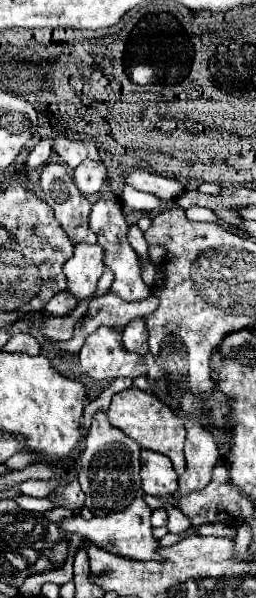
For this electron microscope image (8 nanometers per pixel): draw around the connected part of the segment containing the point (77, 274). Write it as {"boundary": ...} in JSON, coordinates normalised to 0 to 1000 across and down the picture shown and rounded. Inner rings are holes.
{"boundary":[[[301,406],[285,430],[246,443],[246,457],[262,463],[262,490],[301,503],[363,500],[379,487],[379,470],[410,453],[395,443],[395,413]]]}

